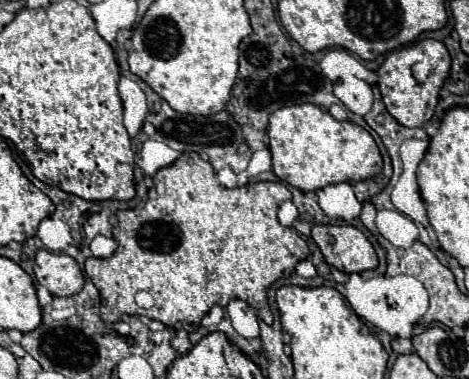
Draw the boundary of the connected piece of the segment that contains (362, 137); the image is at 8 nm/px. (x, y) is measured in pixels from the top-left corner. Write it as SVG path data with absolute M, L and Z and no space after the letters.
M304 103L276 109L268 125L272 171L300 191L316 191L332 183L356 183L382 171L382 155L374 137L360 125L336 121L318 105Z

